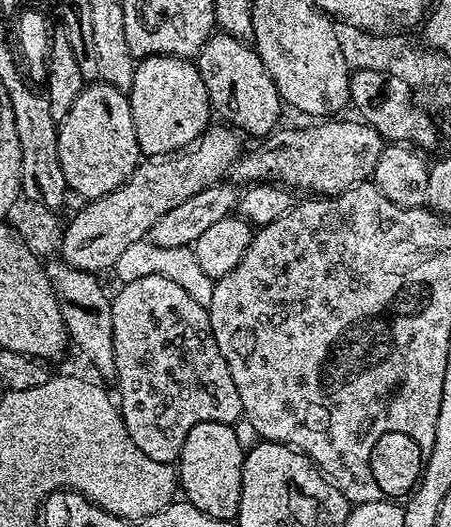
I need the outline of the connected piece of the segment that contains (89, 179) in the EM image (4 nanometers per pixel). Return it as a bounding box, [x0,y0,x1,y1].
[57,80,142,200]

